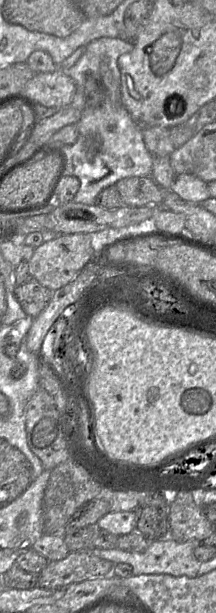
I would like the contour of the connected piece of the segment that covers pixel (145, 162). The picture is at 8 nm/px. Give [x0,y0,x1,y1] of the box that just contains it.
[58,37,154,205]

